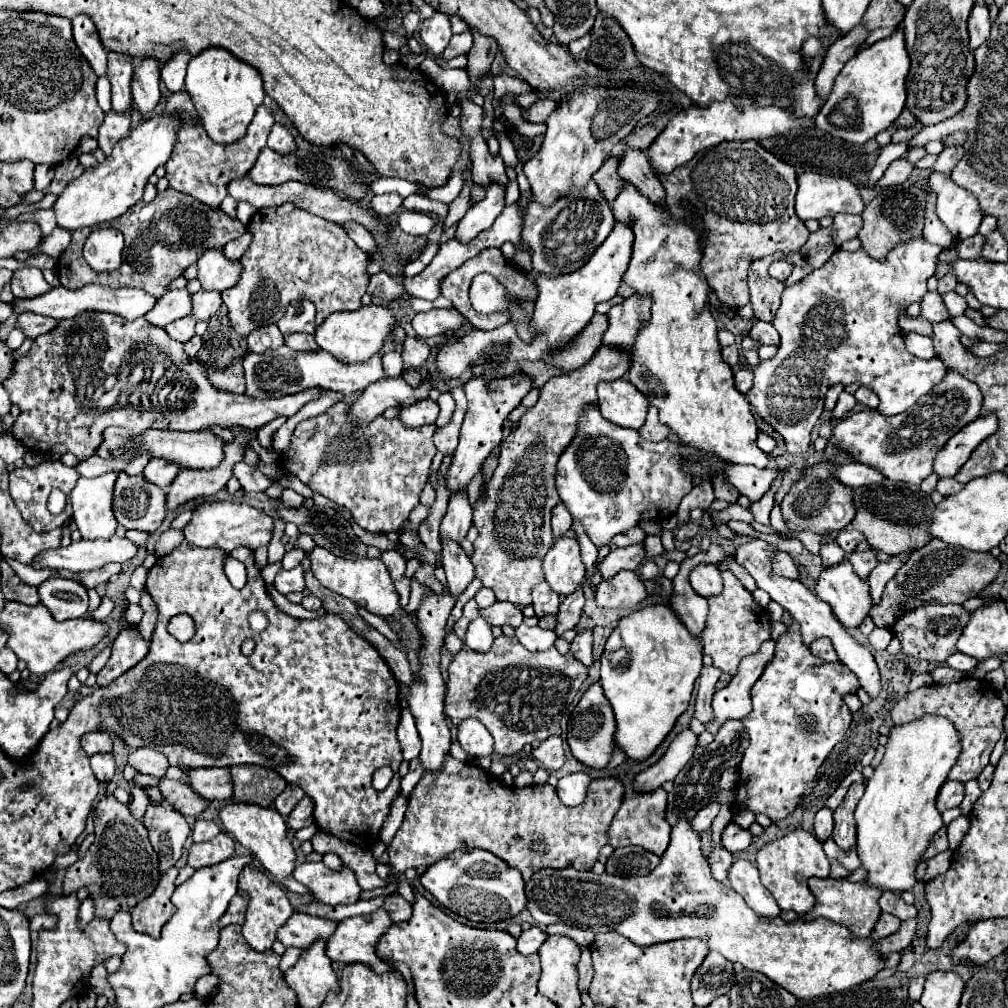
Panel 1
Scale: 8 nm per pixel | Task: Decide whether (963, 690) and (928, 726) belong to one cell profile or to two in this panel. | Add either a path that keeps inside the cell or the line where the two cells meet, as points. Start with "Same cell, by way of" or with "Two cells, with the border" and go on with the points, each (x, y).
Two cells, with the border (893, 726), (905, 725), (928, 715), (939, 715), (951, 721), (958, 732), (961, 751), (952, 770), (948, 773), (947, 780)

